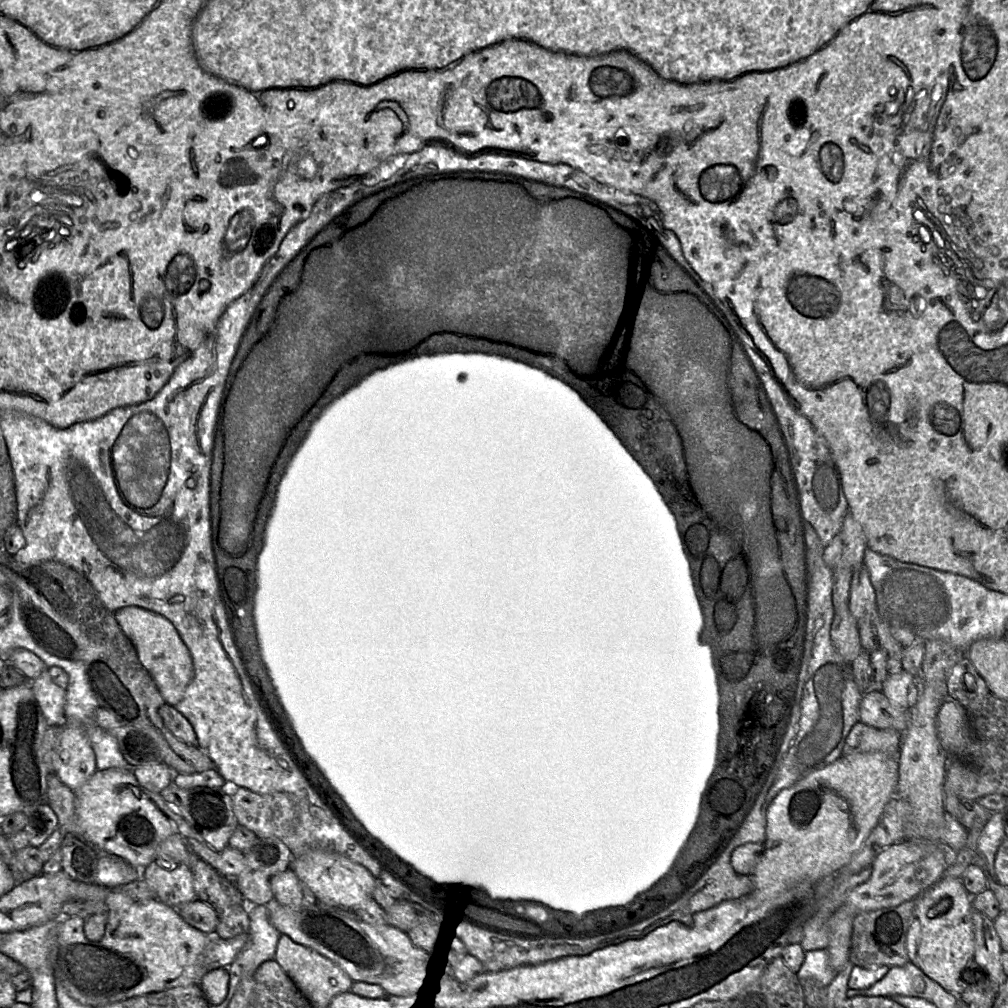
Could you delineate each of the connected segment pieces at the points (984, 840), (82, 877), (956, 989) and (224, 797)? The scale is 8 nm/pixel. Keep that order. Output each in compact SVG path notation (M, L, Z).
M1000 811L993 812L991 818L987 821L978 839L978 851L986 861L987 873L995 878L995 858L997 850L1006 838Z
M67 834L61 845L62 871L71 879L93 884L97 874L97 848L73 834Z
M944 875L916 898L906 937L909 961L957 998L964 989L962 972L975 953L971 899L961 879Z
M171 781L160 795L217 852L220 853L229 846L230 836L238 825L231 794L220 788L180 788Z

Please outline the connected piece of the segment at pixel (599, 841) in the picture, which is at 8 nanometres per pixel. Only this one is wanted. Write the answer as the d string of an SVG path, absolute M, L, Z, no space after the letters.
M430 354L430 355L414 355L414 356L410 356L410 357L407 357L407 358L404 358L404 359L402 359L402 360L400 360L400 361L398 361L398 362L397 362L397 363L395 363L395 364L393 364L393 365L391 365L391 366L389 366L389 367L387 367L387 368L385 368L385 369L382 369L382 370L378 370L378 371L376 371L376 372L374 372L374 373L372 373L372 374L371 374L371 375L370 375L370 376L369 376L369 377L367 377L367 378L366 378L366 379L364 379L364 380L363 380L363 381L362 381L362 382L360 382L360 383L359 383L359 384L358 384L358 385L356 385L356 386L355 386L355 387L353 387L353 388L351 388L351 389L350 389L350 390L348 390L348 391L347 391L347 392L346 392L346 393L344 393L344 394L343 394L343 395L342 395L342 396L340 396L340 397L339 397L339 398L338 398L338 399L336 399L336 400L335 400L335 401L334 401L334 402L332 402L332 403L331 403L331 404L330 404L330 405L329 405L329 406L328 406L328 407L327 407L327 408L326 408L326 409L325 409L325 411L324 411L324 412L323 412L323 414L322 414L322 415L321 415L321 416L320 416L320 417L319 417L319 418L318 418L318 420L317 420L317 421L316 421L316 422L315 422L315 423L314 423L314 424L313 424L313 425L312 425L312 427L311 427L311 429L310 429L310 431L309 431L309 433L308 433L308 435L307 435L307 437L306 437L306 438L305 438L305 440L304 440L304 442L303 442L303 443L302 443L302 445L301 445L301 446L300 446L300 447L299 447L299 449L298 449L298 450L297 450L297 452L296 452L296 453L295 453L295 455L294 455L294 457L293 457L293 458L292 458L292 460L291 460L291 462L290 462L290 464L289 464L289 467L288 467L288 469L287 469L287 472L286 472L286 474L285 474L285 476L284 476L284 478L283 478L283 479L282 479L282 481L281 481L281 484L280 484L280 486L279 486L279 490L278 490L278 495L277 495L277 501L276 501L276 506L275 506L275 510L274 510L274 513L273 513L273 516L272 516L272 518L271 518L271 520L270 520L270 522L269 522L269 525L268 525L268 529L267 529L267 534L266 534L266 543L265 543L265 546L264 546L264 549L263 549L263 551L262 551L262 552L261 552L261 554L260 554L260 556L259 556L259 560L258 560L258 589L257 589L257 593L256 593L256 598L255 598L255 620L256 620L256 626L257 626L257 632L258 632L258 638L259 638L259 642L260 642L260 645L261 645L261 649L262 649L262 654L263 654L263 658L264 658L264 660L265 660L265 662L266 662L266 664L267 664L267 666L268 666L268 669L269 669L269 672L270 672L270 675L271 675L271 677L272 677L272 680L273 680L273 682L274 682L274 684L275 684L275 686L276 686L276 688L277 688L277 691L278 691L278 693L279 693L279 696L280 696L280 698L281 698L281 700L282 700L282 702L283 702L283 704L284 704L284 707L285 707L285 708L286 708L286 710L287 710L287 712L288 712L288 714L289 714L289 716L290 716L290 718L291 718L291 720L292 720L292 722L293 722L293 725L294 725L294 728L295 728L295 730L296 730L296 732L297 732L297 734L298 734L298 736L299 736L299 738L300 738L300 739L301 739L301 741L302 741L302 743L303 743L303 745L304 745L304 748L305 748L305 749L306 749L306 751L307 751L307 752L308 752L308 753L309 753L309 754L310 754L310 755L311 755L311 756L312 756L312 757L313 757L313 758L314 758L314 759L315 759L315 760L316 760L316 761L317 761L317 763L318 763L318 764L319 764L319 766L320 766L320 767L321 767L321 769L322 769L322 770L323 770L323 771L324 771L324 772L325 772L325 774L326 774L326 776L327 776L327 777L328 777L328 779L329 779L329 781L330 781L330 782L331 782L331 784L332 784L332 785L333 785L333 786L334 786L334 787L335 787L335 788L336 788L336 789L337 789L337 791L338 791L338 792L339 792L339 793L340 793L340 795L341 795L341 796L342 796L342 797L343 797L343 799L344 799L344 800L345 800L345 801L346 801L346 803L347 803L347 804L348 804L348 806L349 806L349 807L350 807L350 808L351 808L351 810L352 810L352 811L353 811L353 813L354 813L354 814L355 814L355 815L356 815L356 817L357 817L357 818L358 818L358 819L359 819L359 820L360 820L360 821L361 821L361 822L362 822L362 823L363 823L363 825L364 825L364 826L365 826L365 827L366 827L366 828L367 828L367 830L368 830L368 831L369 831L369 832L370 832L370 833L372 833L372 834L373 834L373 835L374 835L374 836L376 836L376 837L377 837L377 838L379 838L379 839L380 839L380 840L381 840L381 841L382 841L382 842L383 842L383 843L384 843L384 844L385 844L385 845L386 845L386 846L388 846L388 847L389 847L389 848L390 848L390 849L392 849L392 850L393 850L393 851L394 851L394 852L395 852L395 853L396 853L396 854L398 854L398 855L399 855L399 856L400 856L400 857L402 857L402 858L403 858L403 859L405 859L405 860L406 860L406 861L408 861L408 862L410 862L410 863L411 863L411 864L412 864L412 865L413 865L413 866L414 866L414 867L415 867L415 868L417 868L417 869L418 869L418 870L419 870L419 871L421 871L421 872L422 872L422 873L424 873L424 874L426 874L426 875L427 875L427 876L429 876L429 877L431 877L431 878L432 878L432 879L434 879L434 880L435 880L435 881L437 881L437 882L439 882L439 883L449 883L449 884L454 884L454 885L456 885L456 886L459 886L459 887L462 887L462 888L465 888L465 889L468 889L468 890L472 890L472 891L475 891L475 892L486 892L486 893L488 893L488 894L490 894L490 895L491 895L491 896L493 896L493 897L497 897L497 898L508 898L508 899L515 899L515 900L517 900L517 899L533 899L533 900L538 900L538 901L542 901L542 902L544 902L544 903L546 903L546 904L548 904L548 905L550 905L550 906L552 906L552 907L554 907L554 908L557 908L557 909L563 909L563 910L569 910L569 911L573 911L573 912L576 912L576 913L582 913L582 912L585 912L585 911L588 911L588 910L591 910L591 909L596 909L596 908L600 908L600 907L605 907L605 906L609 906L609 905L618 905L618 904L623 904L623 903L626 903L626 902L628 902L628 901L629 901L629 900L630 900L630 899L632 899L632 898L633 898L633 897L634 897L634 896L635 896L635 895L636 895L636 894L637 894L637 893L639 893L639 892L641 892L641 891L643 891L643 890L645 890L645 889L647 889L647 888L648 888L648 887L649 887L649 886L650 886L650 885L652 885L652 884L653 884L653 883L654 883L654 882L655 882L655 881L656 881L656 880L657 880L657 879L658 879L658 878L659 878L659 877L660 877L660 876L661 876L661 875L663 875L663 874L664 874L664 873L665 873L665 872L666 872L666 871L667 871L667 870L668 870L668 868L669 868L669 867L670 867L670 865L671 865L671 864L672 864L672 862L673 862L673 860L674 860L674 858L675 858L675 856L676 856L676 854L677 854L677 852L678 852L678 851L679 851L679 849L680 849L680 848L681 848L681 846L682 846L682 845L683 845L683 844L684 844L684 842L685 842L685 840L686 840L686 838L687 838L687 837L688 837L688 835L689 835L689 833L690 833L690 831L691 831L691 829L692 829L692 828L693 828L693 826L694 826L694 824L695 824L695 821L696 821L696 819L697 819L697 816L698 816L698 813L699 813L699 807L700 807L700 801L701 801L701 796L702 796L702 794L703 794L703 791L704 791L704 789L705 789L705 787L706 787L706 784L707 784L707 781L708 781L708 779L709 779L709 777L710 777L710 775L711 775L711 773L712 773L712 771L713 771L713 768L714 768L714 765L715 765L715 759L716 759L716 751L717 751L717 736L718 736L718 728L719 728L719 726L718 726L718 713L717 713L717 708L718 708L718 691L717 691L717 683L716 683L716 675L715 675L715 671L714 671L714 667L713 667L713 662L712 662L712 653L711 653L711 648L710 648L710 646L709 646L709 645L708 645L708 644L707 644L707 643L706 643L706 642L705 642L705 641L702 641L702 640L701 640L701 636L702 636L702 635L703 635L703 634L702 634L702 633L701 633L701 630L702 630L702 615L701 615L701 611L700 611L700 607L699 607L699 604L698 604L698 601L697 601L697 598L696 598L696 595L695 595L695 592L694 592L694 588L693 588L693 583L692 583L692 578L691 578L691 573L690 573L690 569L689 569L689 564L688 564L688 561L687 561L687 559L686 559L686 557L685 557L685 554L684 554L684 551L683 551L683 546L682 546L682 542L681 542L681 538L680 538L680 534L679 534L679 531L678 531L678 528L677 528L677 523L676 523L676 519L675 519L675 517L674 517L674 515L673 515L673 513L672 513L672 511L671 511L671 510L670 510L670 508L669 508L669 507L668 507L668 506L667 506L667 504L666 504L666 503L665 503L665 501L664 501L664 499L663 499L663 498L662 498L662 496L661 496L661 494L660 494L660 493L659 493L659 491L658 491L658 489L657 489L657 487L656 487L656 486L655 486L655 484L654 484L654 482L653 482L653 481L652 481L652 480L651 480L651 478L650 478L650 477L649 477L649 476L648 476L648 475L647 475L647 474L646 474L646 472L645 472L645 471L644 471L644 470L643 470L643 469L642 469L642 467L641 467L641 466L640 466L640 465L639 465L639 464L638 464L638 463L637 463L637 462L636 462L636 461L635 461L635 460L634 460L634 458L633 458L633 457L632 457L632 456L631 456L631 455L630 455L630 454L629 454L629 452L628 452L628 451L627 451L627 450L626 450L626 449L625 449L625 447L624 447L624 446L623 446L623 445L622 445L622 444L621 444L621 442L620 442L620 441L619 441L619 439L618 439L618 438L617 438L617 437L616 437L616 436L615 436L615 434L614 434L614 433L613 433L613 432L612 432L612 431L611 431L611 430L610 430L610 428L609 428L609 427L608 427L608 426L607 426L607 425L606 425L606 424L605 424L605 423L604 423L604 422L603 422L603 420L602 420L602 419L601 419L601 418L600 418L600 417L599 417L599 416L598 416L598 415L597 415L597 414L596 414L596 412L595 412L595 411L594 411L594 410L592 410L592 409L591 409L591 408L590 408L590 407L589 407L589 406L588 406L588 405L587 405L587 404L586 404L586 403L585 403L585 402L584 402L584 400L583 400L583 399L582 399L582 398L581 398L581 397L580 397L580 395L579 395L579 394L578 394L578 393L577 393L577 392L576 392L576 391L574 391L574 390L573 390L573 389L572 389L572 388L570 388L570 387L569 387L569 386L568 386L568 385L566 385L566 384L564 384L564 383L563 383L563 382L561 382L561 381L560 381L560 380L558 380L558 379L555 379L555 378L553 378L553 377L551 377L551 376L549 376L549 375L547 375L547 374L546 374L546 373L544 373L544 372L542 372L542 371L540 371L540 370L537 370L537 369L535 369L535 368L531 368L531 367L529 367L529 366L527 366L527 365L524 365L524 364L522 364L522 363L518 363L518 362L514 362L514 361L511 361L511 360L508 360L508 359L504 359L504 358L499 358L499 357L497 357L497 356L488 356L488 355L483 355L483 354Z

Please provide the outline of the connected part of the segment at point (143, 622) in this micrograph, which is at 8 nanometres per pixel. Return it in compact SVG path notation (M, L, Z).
M139 606L120 608L114 612L114 617L135 647L138 659L153 678L165 703L175 706L194 675L191 654L175 627L160 614Z

